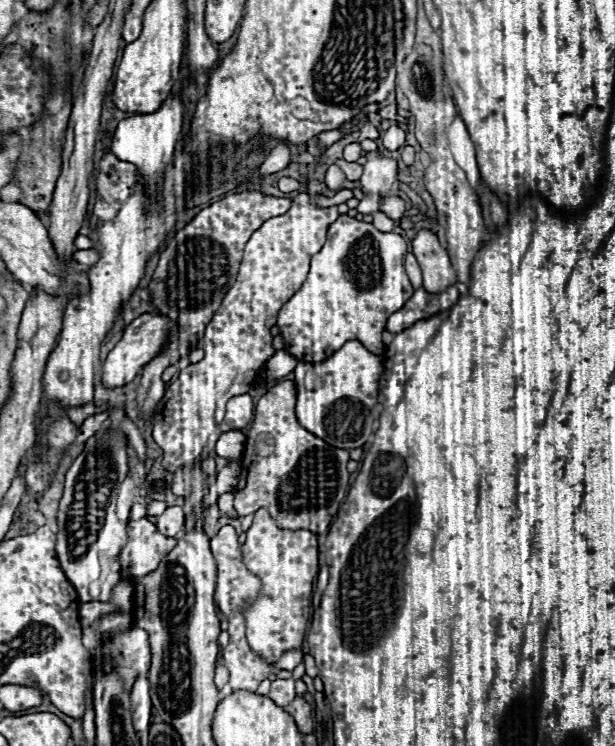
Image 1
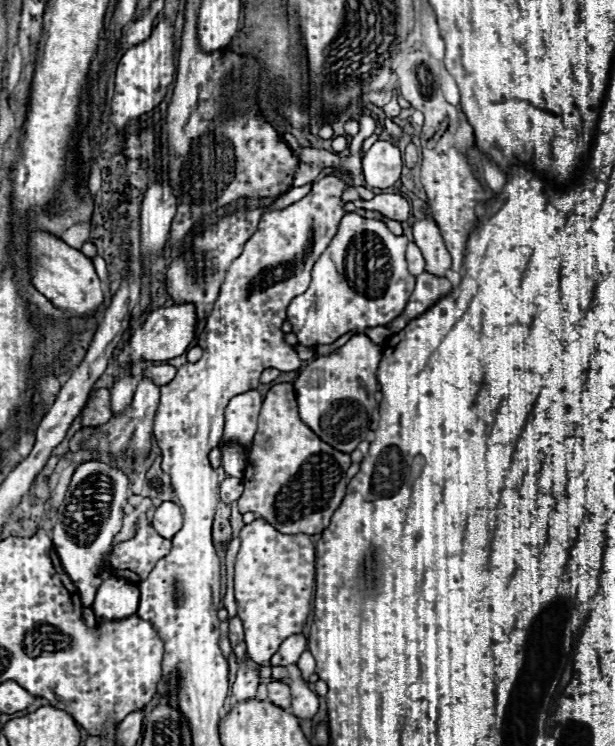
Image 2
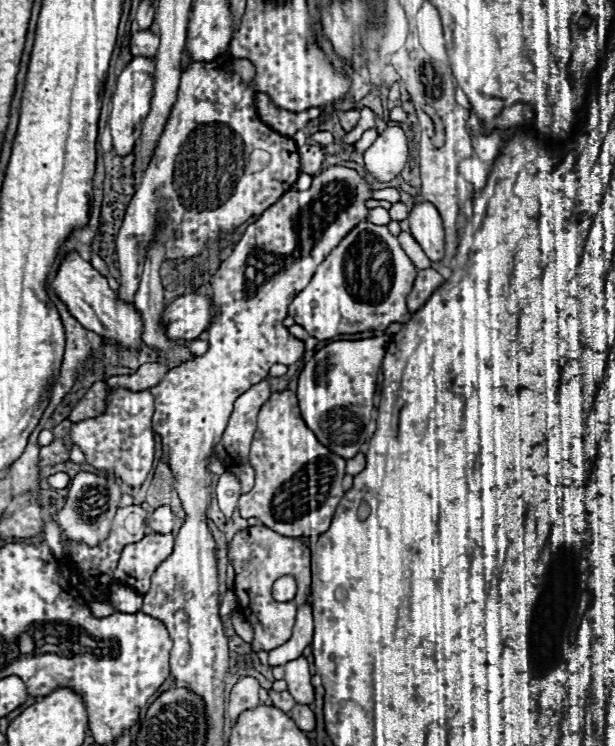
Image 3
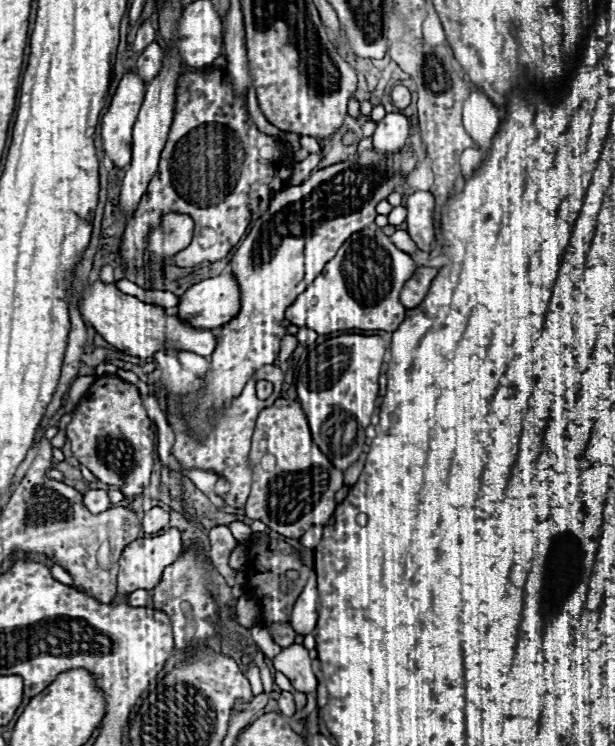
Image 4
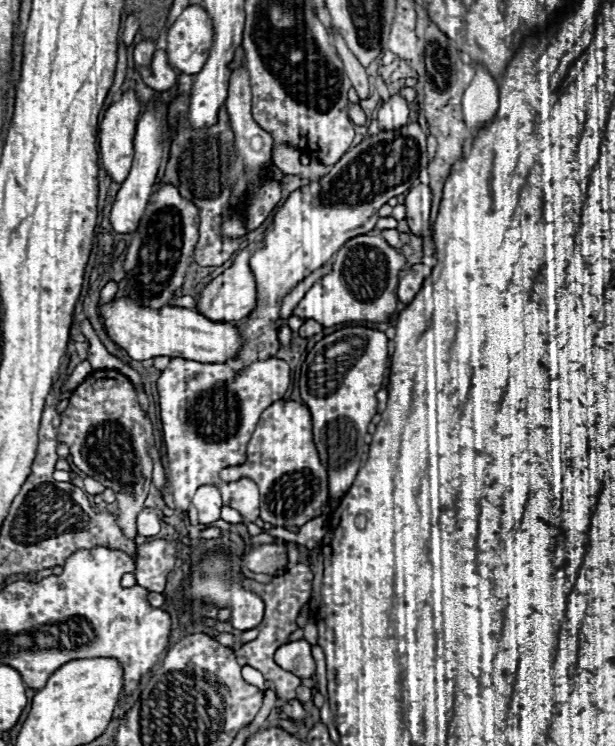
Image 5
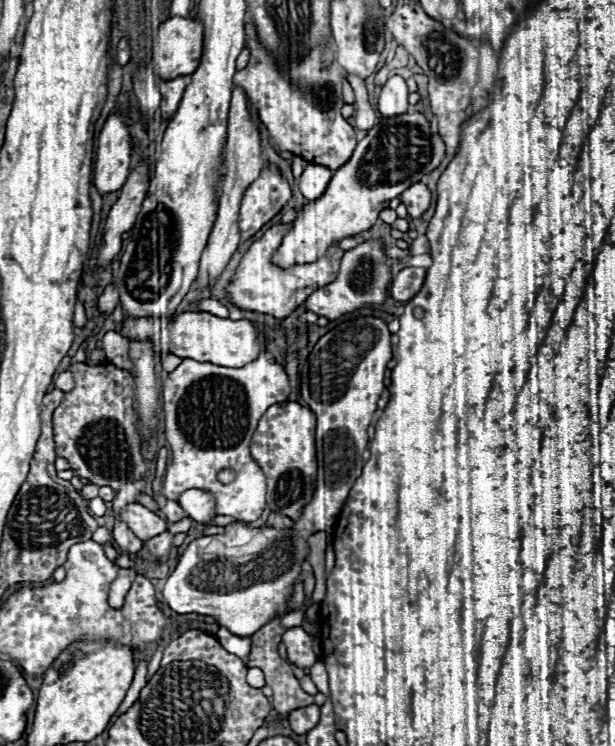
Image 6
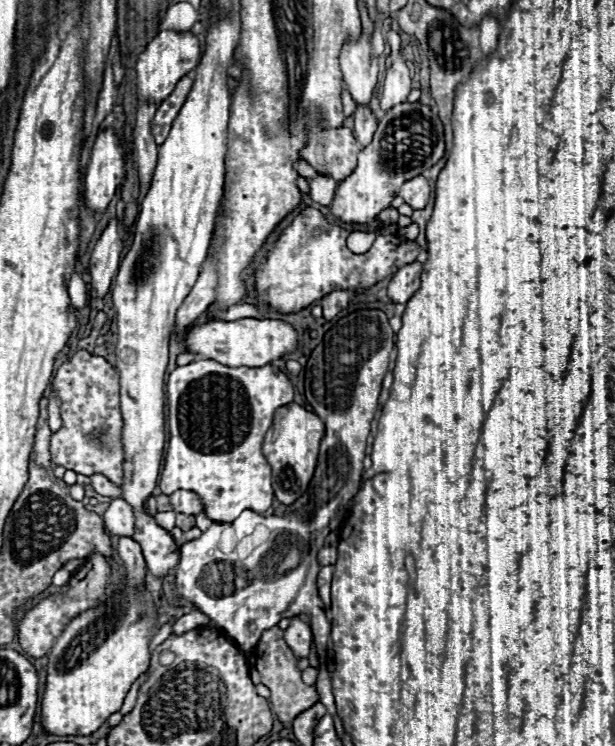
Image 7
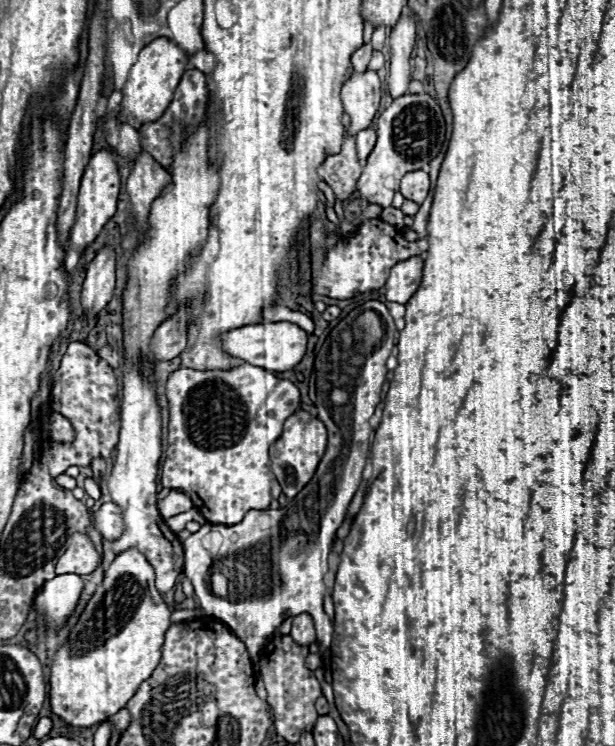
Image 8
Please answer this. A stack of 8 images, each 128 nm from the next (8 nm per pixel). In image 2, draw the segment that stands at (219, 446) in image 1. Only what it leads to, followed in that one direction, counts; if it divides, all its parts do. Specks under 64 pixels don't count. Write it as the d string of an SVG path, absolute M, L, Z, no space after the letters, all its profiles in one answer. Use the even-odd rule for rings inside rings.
M222 444L220 450L222 450L221 465L226 470L226 474L234 476L234 478L242 478L244 466L246 466L246 456L240 450L240 446L236 446L236 444Z

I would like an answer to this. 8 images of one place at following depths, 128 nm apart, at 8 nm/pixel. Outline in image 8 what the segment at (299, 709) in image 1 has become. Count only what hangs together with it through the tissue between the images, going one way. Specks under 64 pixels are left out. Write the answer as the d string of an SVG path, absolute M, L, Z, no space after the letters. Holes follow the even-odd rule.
M298 614L298 616L294 616L290 636L292 636L294 642L298 642L300 646L308 646L308 644L316 642L316 632L314 632L312 618L310 618L308 614Z

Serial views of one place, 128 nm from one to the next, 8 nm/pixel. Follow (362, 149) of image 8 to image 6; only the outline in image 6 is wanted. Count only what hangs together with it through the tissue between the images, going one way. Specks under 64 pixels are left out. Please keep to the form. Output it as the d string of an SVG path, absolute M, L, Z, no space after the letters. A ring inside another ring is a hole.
M348 76L348 82L352 84L354 94L356 94L356 104L354 104L356 106L356 114L354 114L356 116L356 128L368 132L376 124L376 112L368 102L368 90L360 78Z

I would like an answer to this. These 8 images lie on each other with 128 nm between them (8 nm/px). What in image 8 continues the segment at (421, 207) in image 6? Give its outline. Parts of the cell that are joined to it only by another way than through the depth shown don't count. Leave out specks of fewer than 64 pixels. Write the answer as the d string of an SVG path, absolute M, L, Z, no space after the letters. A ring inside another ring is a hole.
M412 170L402 178L400 184L400 192L404 194L404 198L414 200L418 204L424 202L424 198L428 196L430 191L430 180L428 180L428 172L424 170Z

